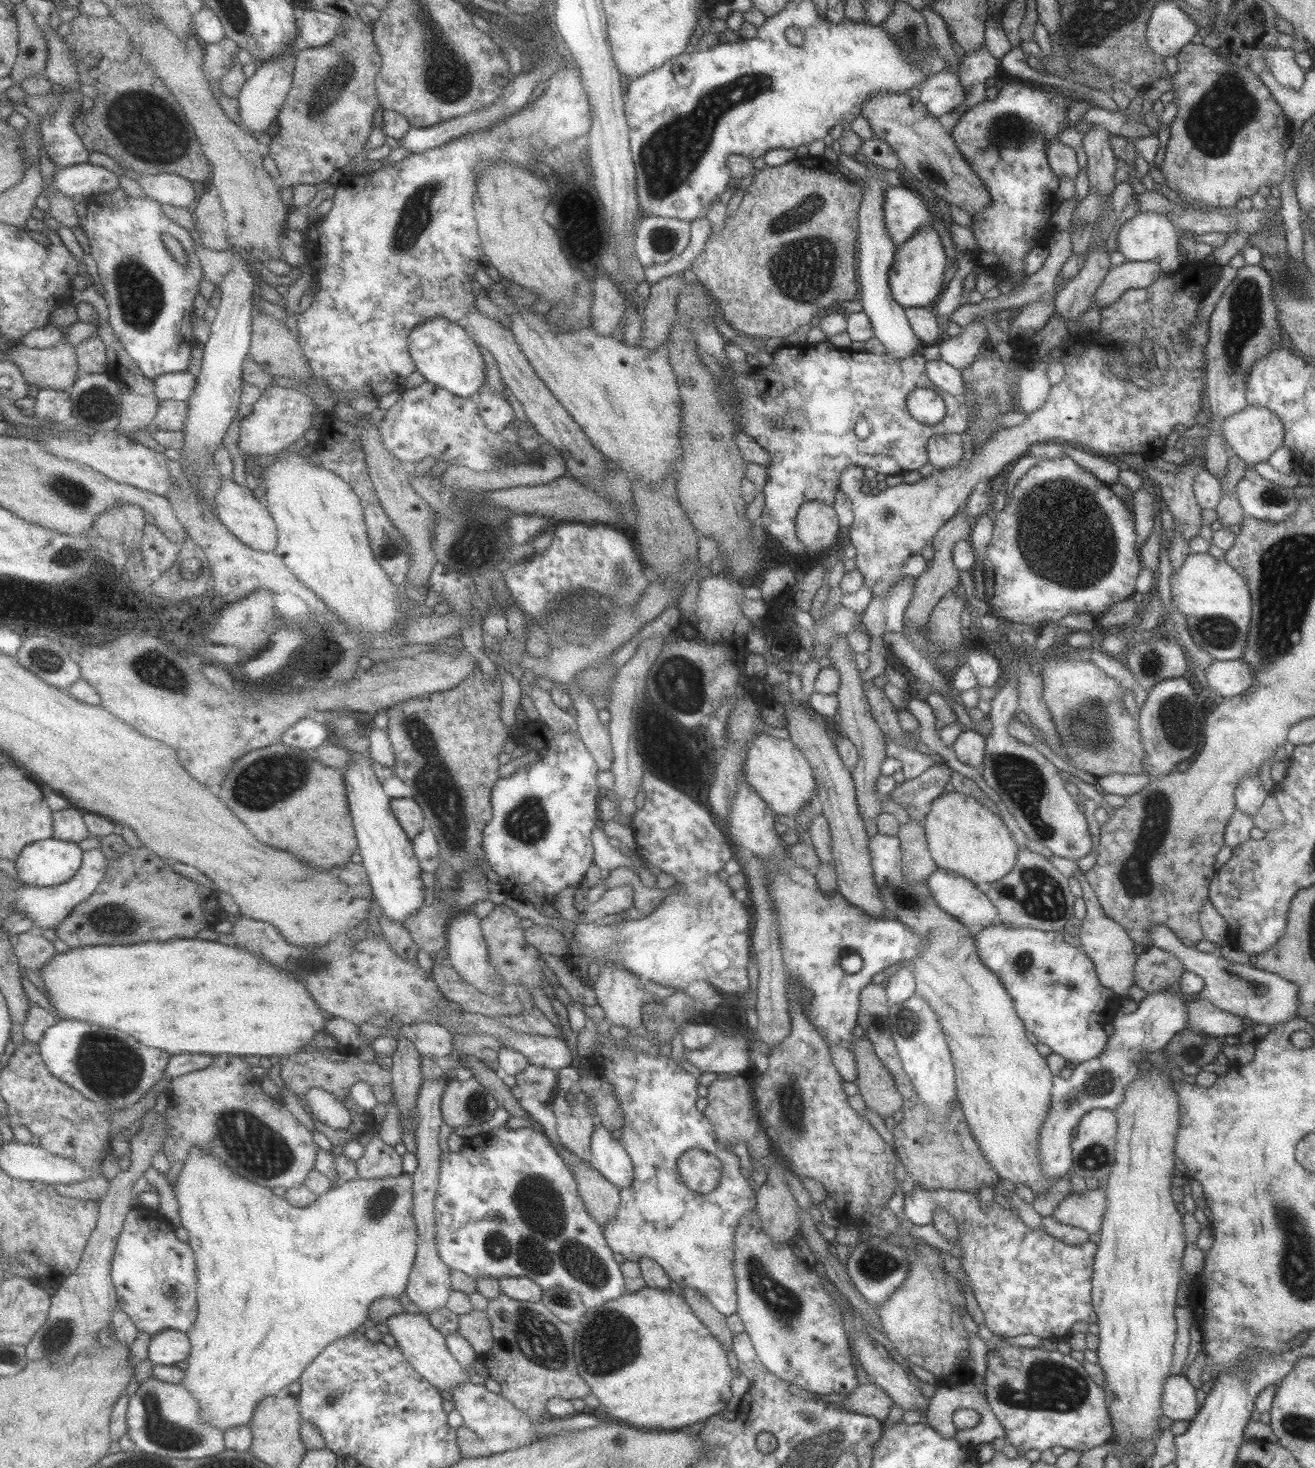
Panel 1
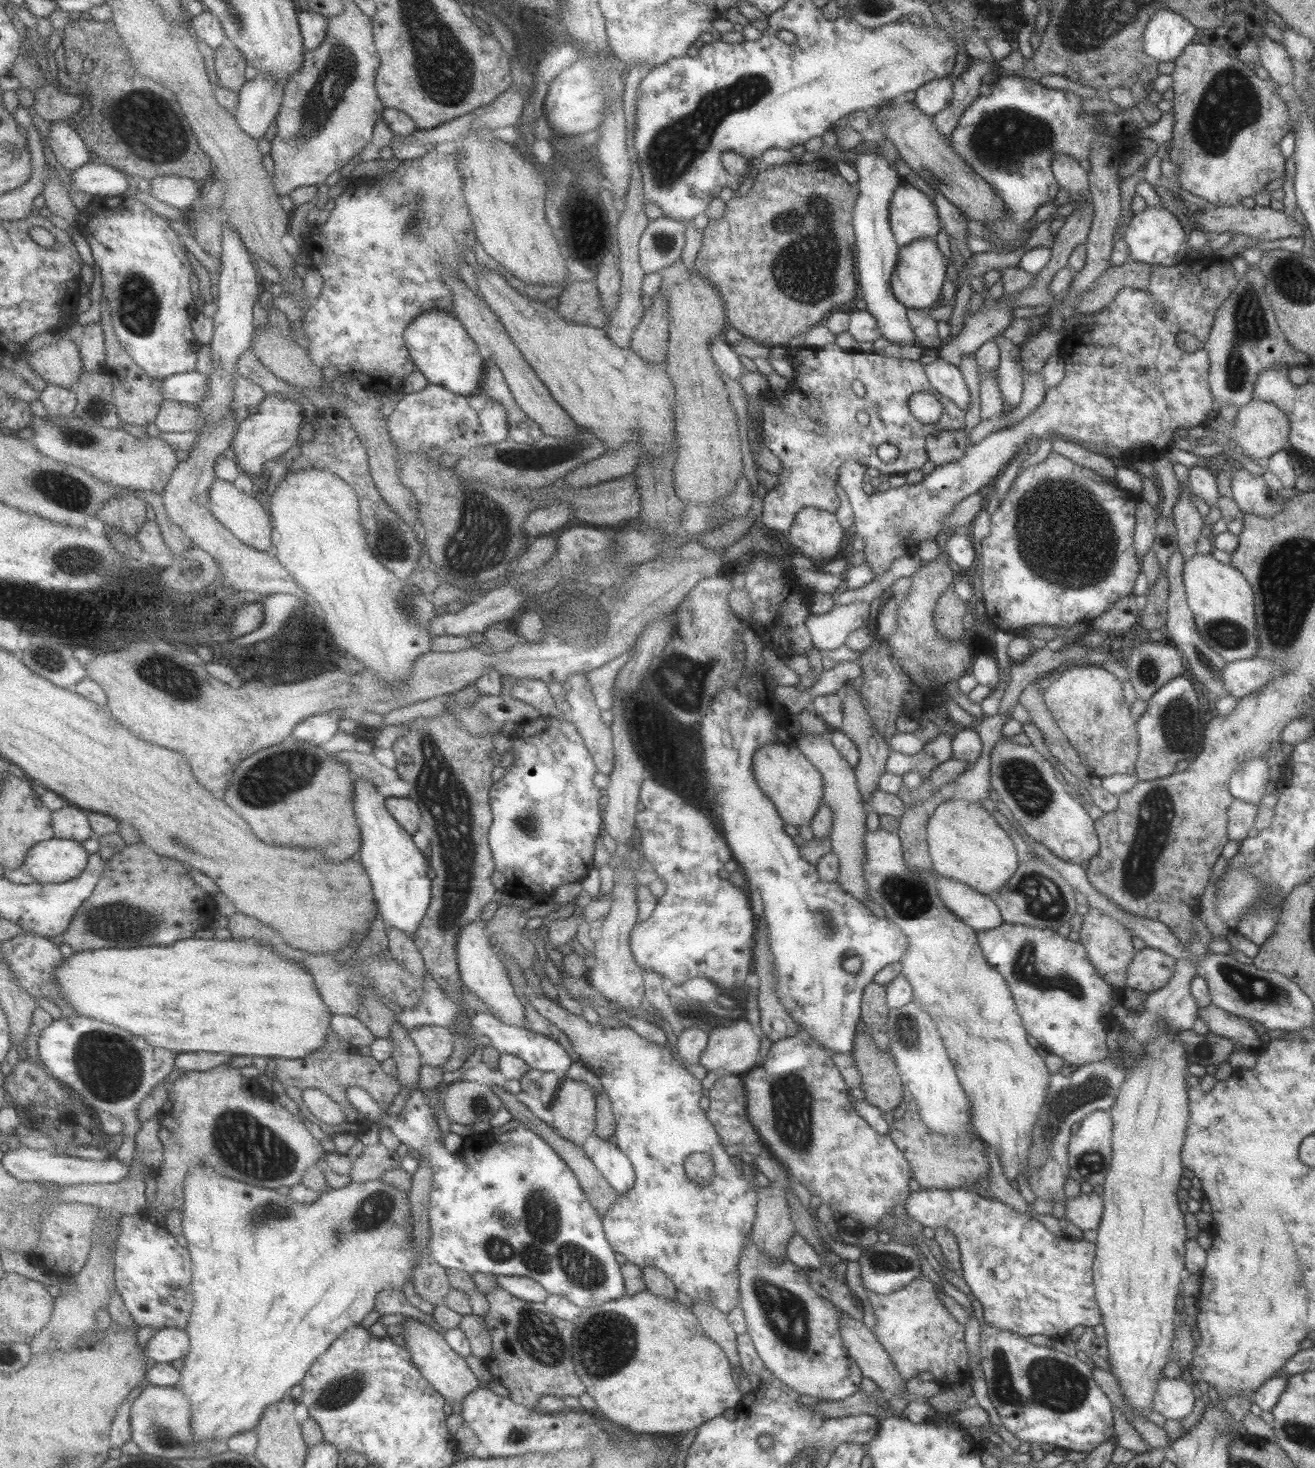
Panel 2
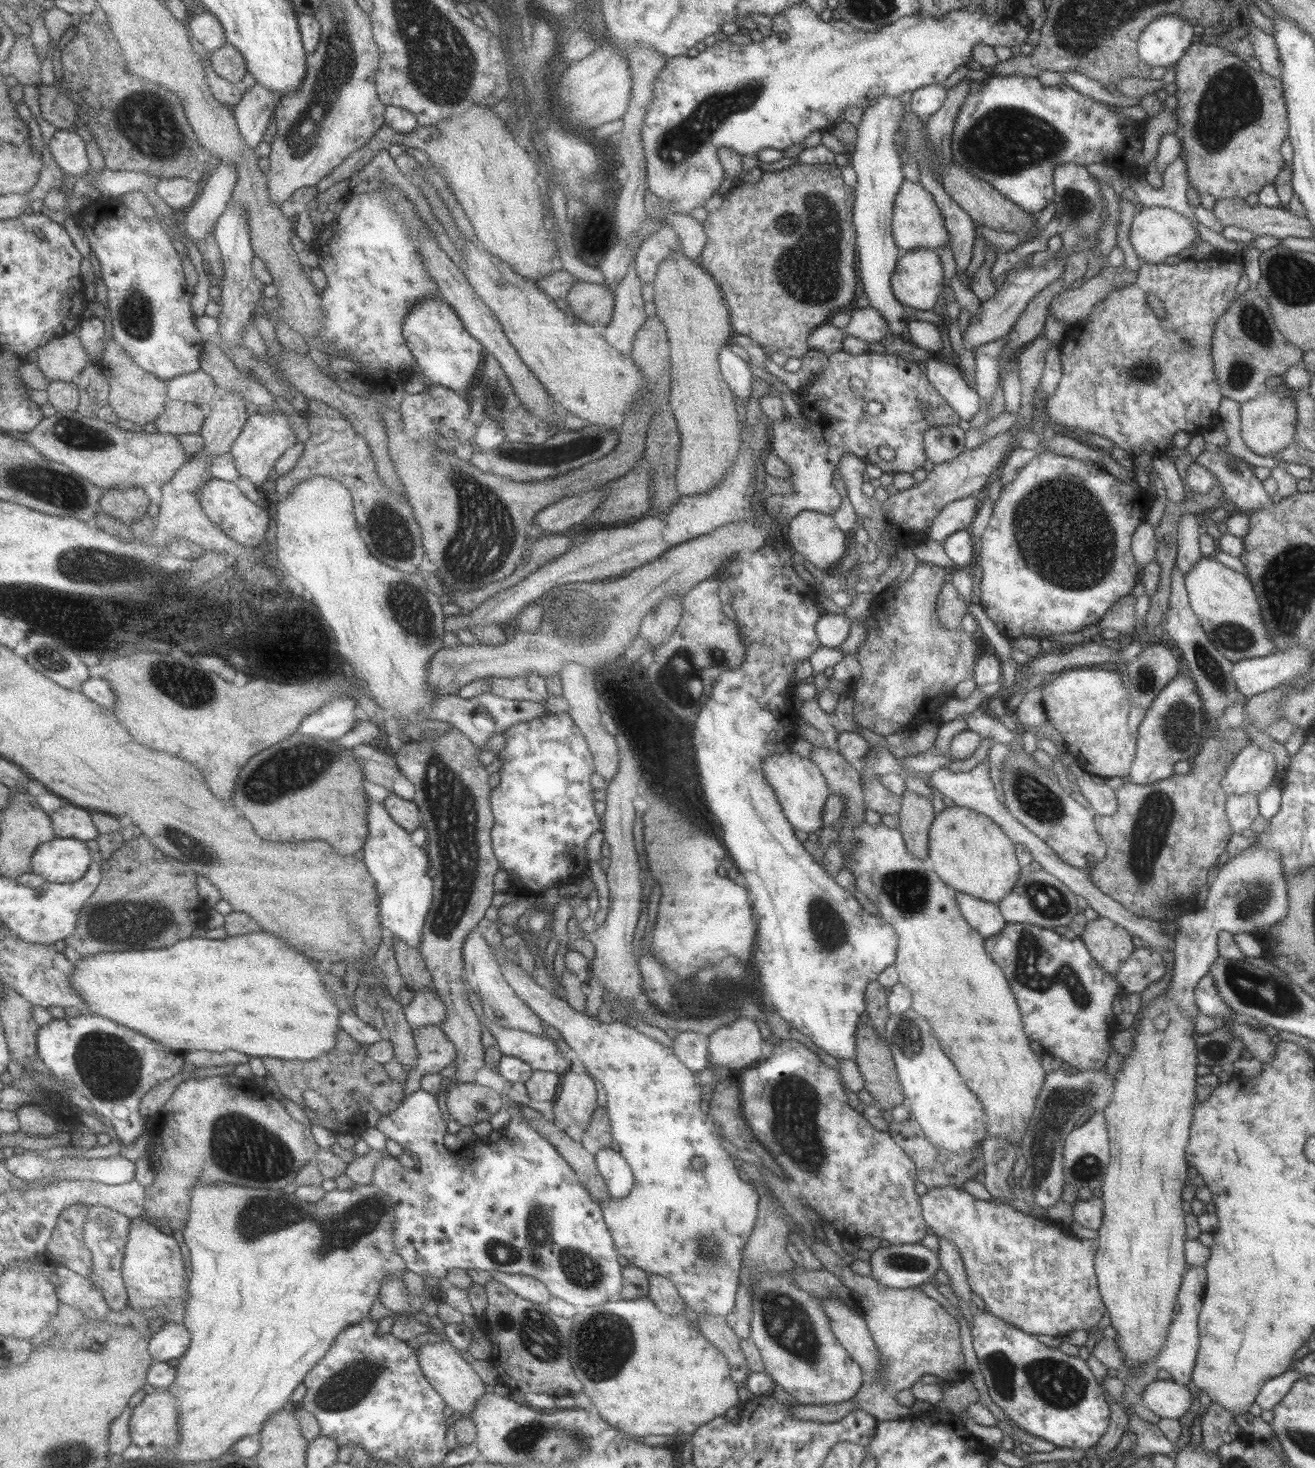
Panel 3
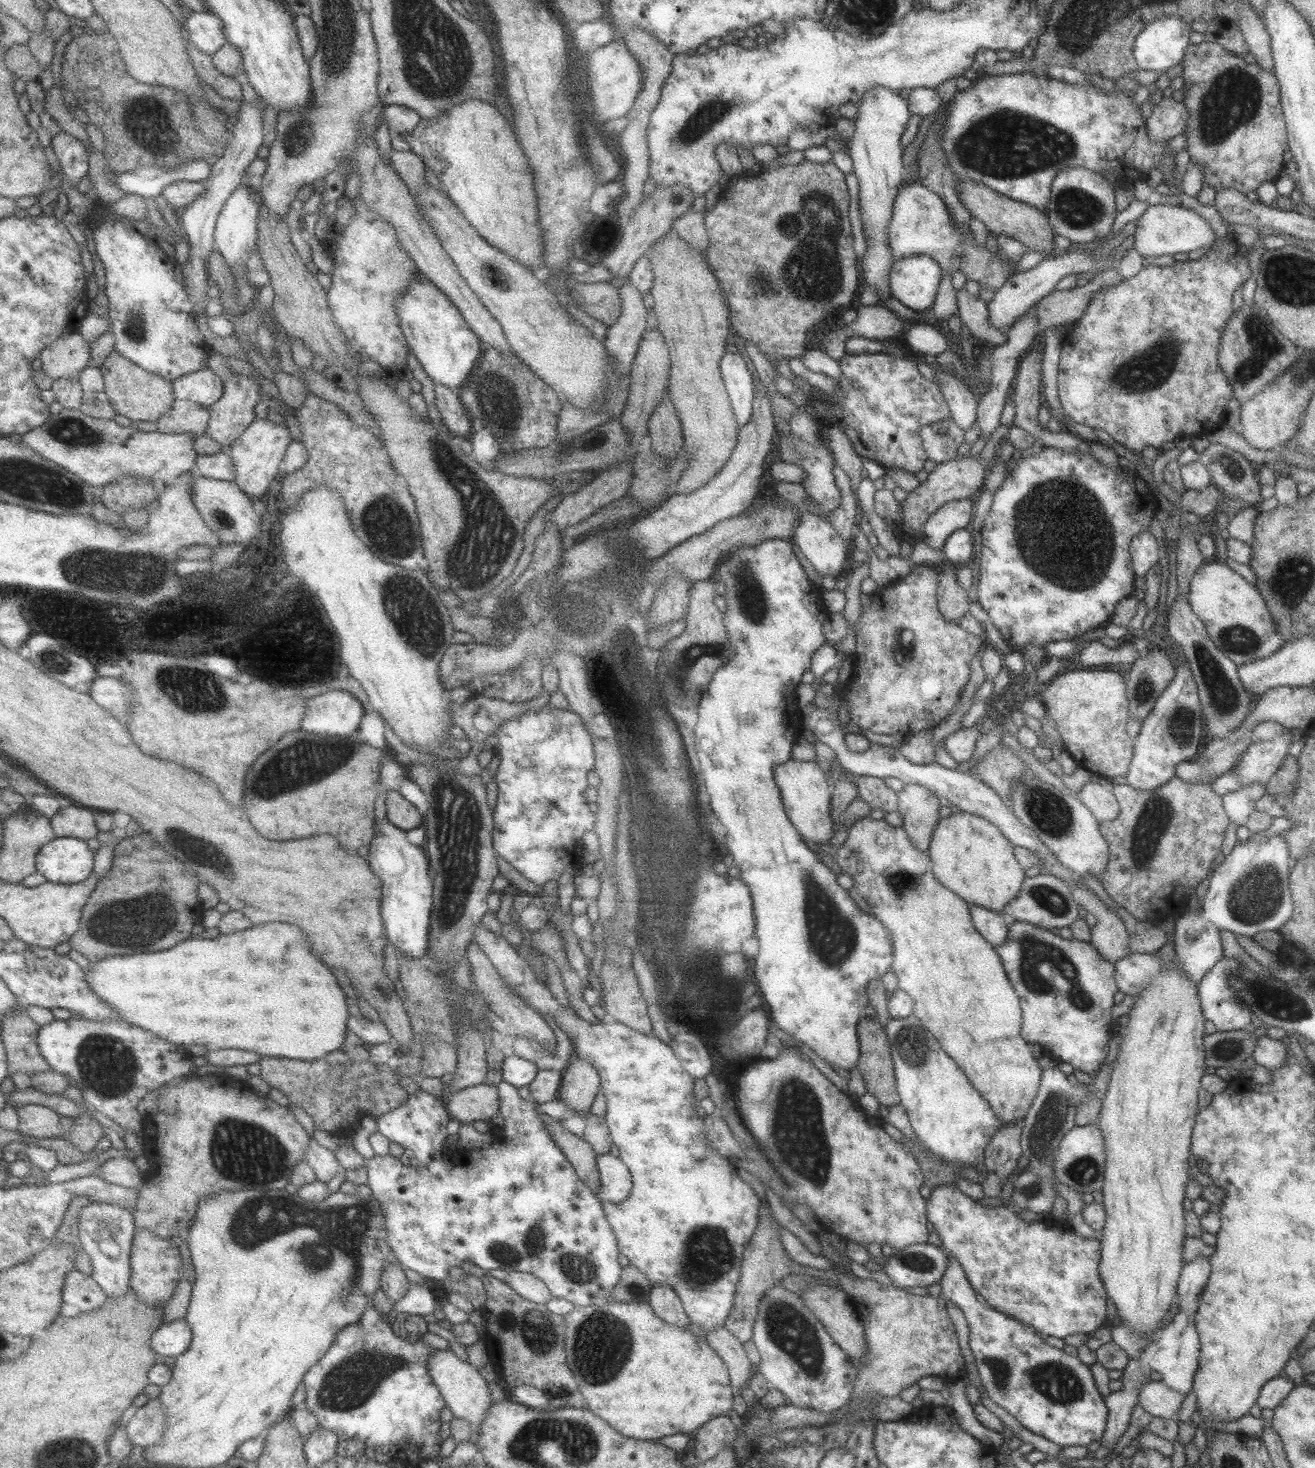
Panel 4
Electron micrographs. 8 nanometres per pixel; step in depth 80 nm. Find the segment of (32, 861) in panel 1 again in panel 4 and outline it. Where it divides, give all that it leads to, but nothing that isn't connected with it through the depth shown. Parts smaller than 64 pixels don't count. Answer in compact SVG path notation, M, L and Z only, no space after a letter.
M55 837L39 851L38 872L47 880L59 884L77 884L90 878L96 863L96 851L89 848L86 840L75 837Z

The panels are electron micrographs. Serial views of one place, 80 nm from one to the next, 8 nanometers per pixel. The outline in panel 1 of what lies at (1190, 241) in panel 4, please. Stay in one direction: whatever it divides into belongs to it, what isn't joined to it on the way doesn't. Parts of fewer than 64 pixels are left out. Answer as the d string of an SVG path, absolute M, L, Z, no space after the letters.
M1153 213L1137 214L1121 224L1116 238L1116 250L1123 255L1125 261L1153 261L1165 273L1177 270L1184 263L1178 245L1177 231L1171 222L1167 217Z

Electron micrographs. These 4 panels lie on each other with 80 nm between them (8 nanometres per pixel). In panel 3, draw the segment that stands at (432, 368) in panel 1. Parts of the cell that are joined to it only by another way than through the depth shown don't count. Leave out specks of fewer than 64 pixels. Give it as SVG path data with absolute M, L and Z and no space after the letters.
M442 298L421 299L410 310L404 324L404 337L411 347L425 379L453 391L467 390L479 368L479 341L466 331L457 313Z

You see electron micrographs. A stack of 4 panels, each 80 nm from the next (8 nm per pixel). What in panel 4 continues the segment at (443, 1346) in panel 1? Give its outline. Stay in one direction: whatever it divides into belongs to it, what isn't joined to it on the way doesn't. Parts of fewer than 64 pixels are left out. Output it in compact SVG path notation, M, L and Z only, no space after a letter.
M441 1349L434 1352L434 1355L430 1358L429 1367L435 1385L439 1386L443 1396L445 1396L446 1407L452 1412L453 1417L466 1420L472 1426L472 1436L470 1436L469 1441L476 1444L478 1432L481 1431L481 1422L486 1416L486 1408L493 1403L480 1371L467 1361L459 1360L453 1351Z

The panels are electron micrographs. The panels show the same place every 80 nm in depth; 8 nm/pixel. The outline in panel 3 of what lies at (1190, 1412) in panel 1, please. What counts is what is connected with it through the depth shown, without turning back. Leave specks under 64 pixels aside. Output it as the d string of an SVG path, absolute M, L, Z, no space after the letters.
M1155 1379L1141 1395L1141 1404L1160 1418L1178 1419L1191 1406L1191 1392L1171 1379Z

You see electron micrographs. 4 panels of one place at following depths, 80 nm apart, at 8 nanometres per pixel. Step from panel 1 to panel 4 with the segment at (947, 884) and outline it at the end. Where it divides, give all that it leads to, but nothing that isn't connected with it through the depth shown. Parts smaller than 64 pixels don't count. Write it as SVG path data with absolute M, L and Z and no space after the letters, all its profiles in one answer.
M967 903L967 909L971 913L971 922L975 930L993 946L1005 942L1009 920L1002 914L997 914L989 908L979 908Z

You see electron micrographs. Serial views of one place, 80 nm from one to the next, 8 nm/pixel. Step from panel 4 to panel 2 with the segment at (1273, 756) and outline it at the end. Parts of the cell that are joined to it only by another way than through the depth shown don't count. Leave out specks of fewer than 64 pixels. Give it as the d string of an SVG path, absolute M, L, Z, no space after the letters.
M1265 757L1248 758L1227 781L1234 799L1259 804L1269 782L1268 762Z

